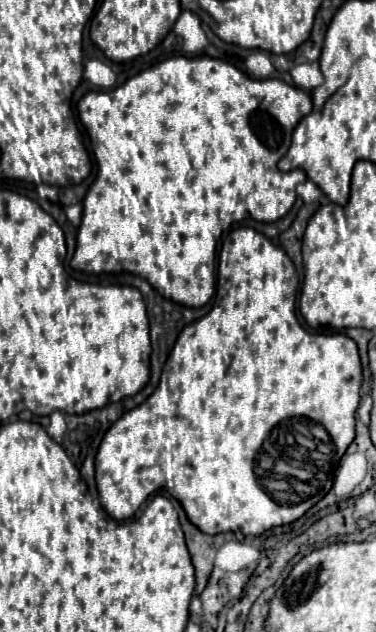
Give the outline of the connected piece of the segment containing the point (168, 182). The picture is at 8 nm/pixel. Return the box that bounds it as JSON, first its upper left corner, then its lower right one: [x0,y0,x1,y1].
[71,56,313,308]

